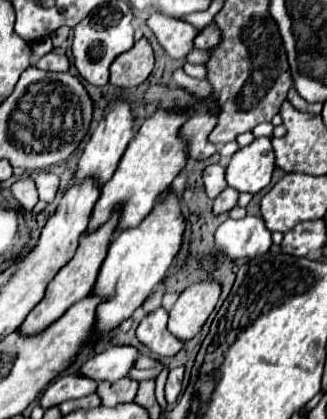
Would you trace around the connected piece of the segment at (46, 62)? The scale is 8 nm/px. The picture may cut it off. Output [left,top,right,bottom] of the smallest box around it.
[36,53,70,71]

